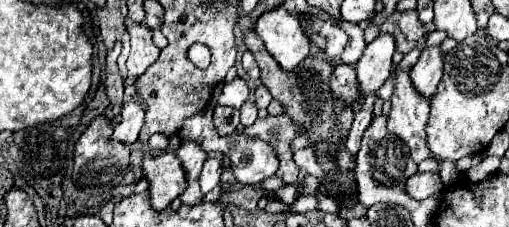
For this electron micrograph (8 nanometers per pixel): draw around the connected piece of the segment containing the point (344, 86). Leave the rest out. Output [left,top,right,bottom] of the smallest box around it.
[330,65,360,107]

